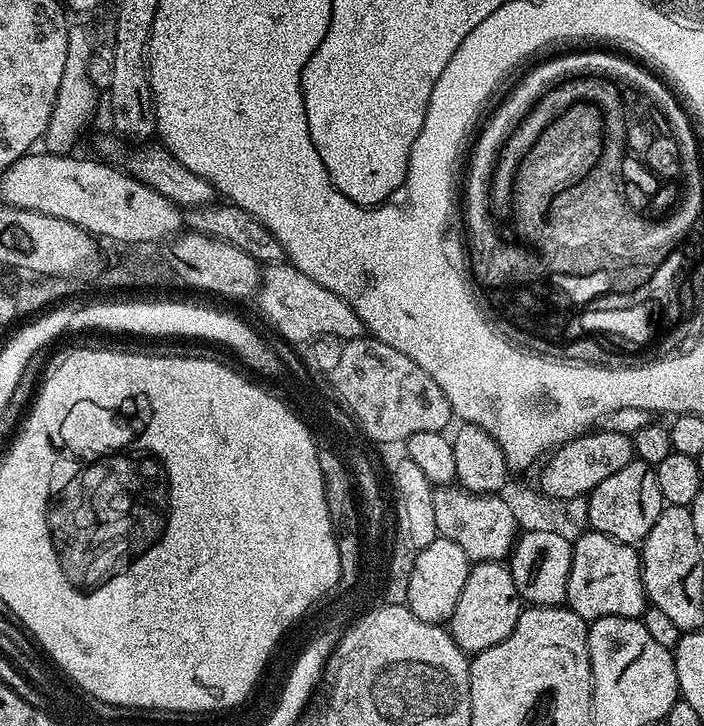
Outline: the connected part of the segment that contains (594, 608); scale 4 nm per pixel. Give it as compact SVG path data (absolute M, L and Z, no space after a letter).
M588 530L585 533L585 536L575 537L572 546L567 607L571 608L573 612L577 612L585 622L591 622L603 616L643 617L646 597L642 582L642 570L640 569L639 551L633 545L611 540L609 536L601 532Z

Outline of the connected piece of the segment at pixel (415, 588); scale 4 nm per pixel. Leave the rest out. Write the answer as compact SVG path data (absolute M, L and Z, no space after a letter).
M437 535L430 546L419 549L413 562L410 574L407 605L413 614L422 618L422 622L443 625L451 621L454 606L458 606L458 594L462 594L462 586L466 586L470 561L466 550L458 546L458 542L450 542L450 538Z

